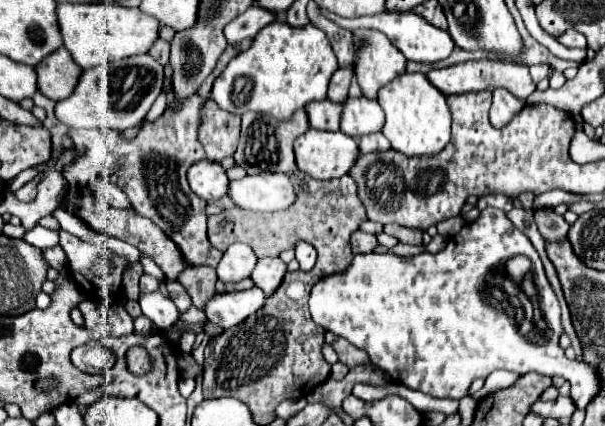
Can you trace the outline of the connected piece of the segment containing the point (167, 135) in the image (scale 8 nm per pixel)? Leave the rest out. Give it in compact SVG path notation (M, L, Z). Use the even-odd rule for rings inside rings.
M172 86L167 90L166 94L166 112L154 120L154 122L142 122L138 134L132 140L126 140L120 132L112 132L112 140L110 140L110 160L104 164L104 170L100 172L100 178L106 182L116 184L132 202L134 210L146 218L150 218L158 228L162 228L166 232L168 238L174 240L174 244L178 244L178 250L182 252L182 258L188 264L208 264L212 268L216 268L218 260L222 258L222 252L214 250L206 238L206 214L204 214L204 206L206 202L202 202L188 186L186 180L186 170L198 162L204 160L204 148L198 142L196 134L198 134L198 124L200 124L200 108L202 108L204 98L200 96L190 96L190 98L176 98L173 94Z

